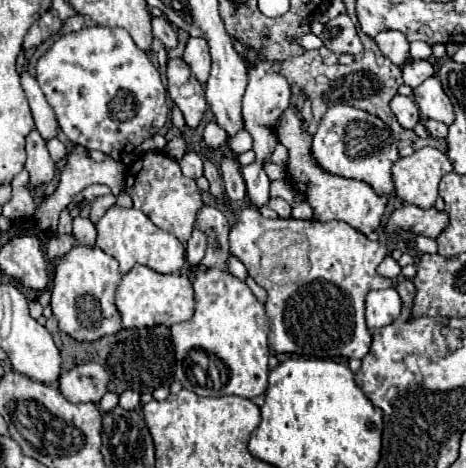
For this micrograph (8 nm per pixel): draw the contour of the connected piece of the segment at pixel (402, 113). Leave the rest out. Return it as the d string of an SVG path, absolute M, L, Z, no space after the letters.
M396 94L392 100L390 100L390 108L396 116L396 120L400 122L400 126L412 130L414 124L420 120L418 118L418 106L416 102L410 98L410 96L402 96L402 94Z

